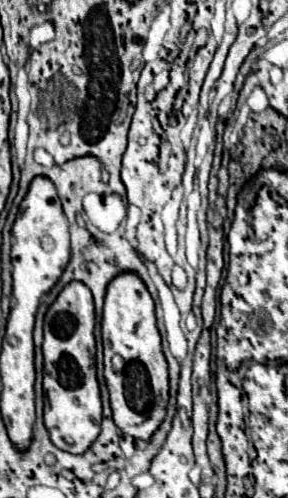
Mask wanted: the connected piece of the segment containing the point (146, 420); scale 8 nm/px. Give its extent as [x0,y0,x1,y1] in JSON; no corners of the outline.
[102,273,168,441]

